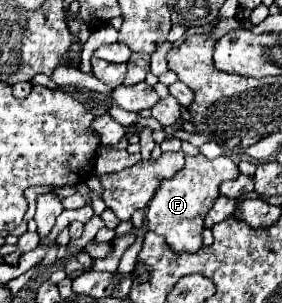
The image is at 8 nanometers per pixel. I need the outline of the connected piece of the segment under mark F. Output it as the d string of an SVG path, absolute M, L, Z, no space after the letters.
M204 154L186 156L184 168L174 178L164 180L154 198L150 200L150 206L146 208L146 226L152 232L164 236L174 252L198 250L202 246L204 216L214 200L220 196L218 186L224 180L234 180L238 176L238 164L230 156L218 156L214 160L208 160Z

